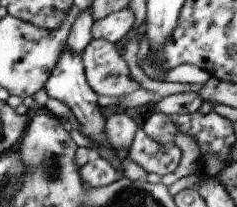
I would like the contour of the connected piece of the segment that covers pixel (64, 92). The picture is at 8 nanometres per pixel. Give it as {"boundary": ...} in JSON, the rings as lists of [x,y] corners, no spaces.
{"boundary":[[[68,47],[64,49],[64,53],[58,57],[58,63],[56,67],[52,69],[44,89],[48,94],[50,99],[58,99],[62,101],[71,113],[78,120],[77,131],[80,131],[82,135],[86,135],[88,139],[96,141],[98,145],[102,147],[108,147],[108,141],[106,141],[106,133],[104,133],[104,125],[106,124],[106,119],[104,115],[100,113],[100,106],[97,103],[98,96],[92,90],[92,87],[88,84],[84,63],[82,63],[82,55],[80,53],[72,53]]]}

